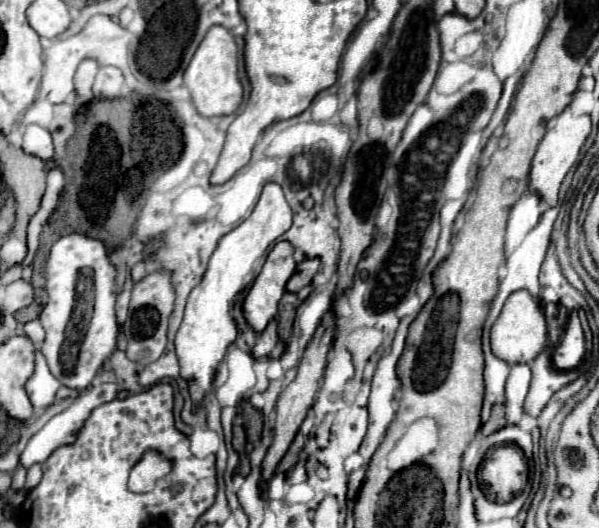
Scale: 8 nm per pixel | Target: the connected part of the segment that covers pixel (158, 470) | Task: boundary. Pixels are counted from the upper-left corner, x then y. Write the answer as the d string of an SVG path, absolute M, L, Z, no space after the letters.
M146 451L142 461L130 473L130 489L138 491L138 493L142 493L146 489L152 489L156 479L170 473L170 467L172 467L170 461L166 461L160 453Z

